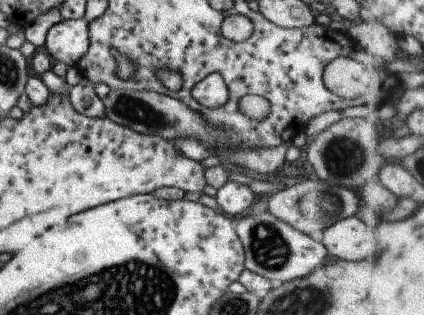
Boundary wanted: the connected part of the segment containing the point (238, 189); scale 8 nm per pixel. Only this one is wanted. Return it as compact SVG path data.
M228 180L213 197L222 214L234 219L249 211L255 196L246 184Z

